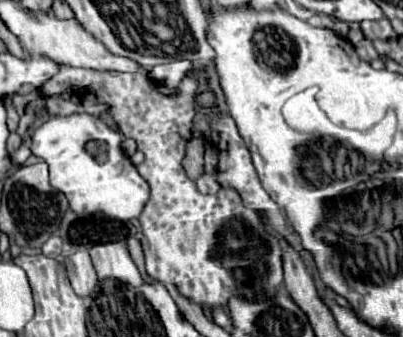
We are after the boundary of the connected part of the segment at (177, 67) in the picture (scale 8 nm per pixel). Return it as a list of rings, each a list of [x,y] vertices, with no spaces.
[[[180,60],[180,62],[168,62],[168,64],[160,64],[154,66],[150,70],[150,76],[156,80],[162,80],[166,86],[178,86],[180,80],[192,70],[192,62],[190,60]]]

